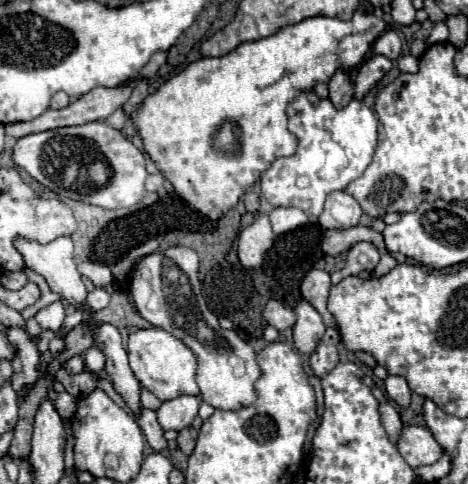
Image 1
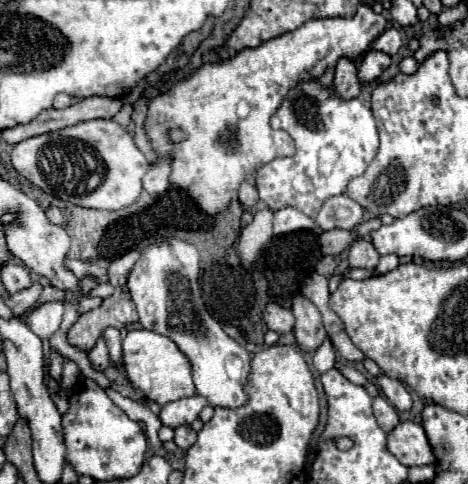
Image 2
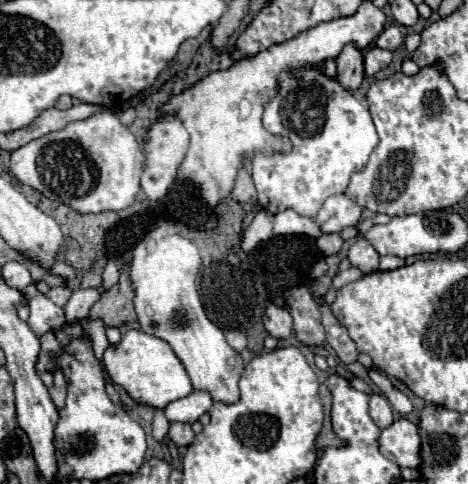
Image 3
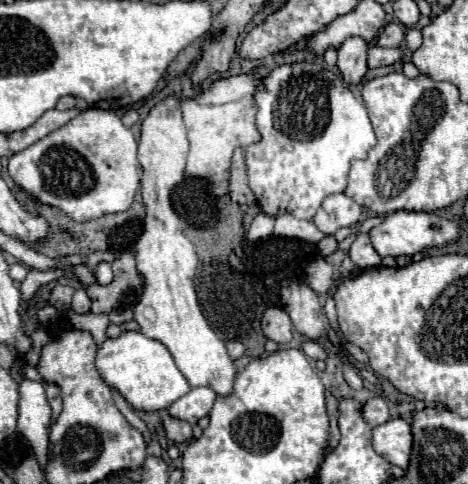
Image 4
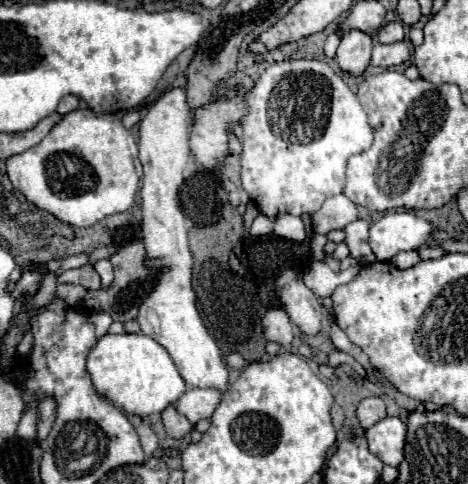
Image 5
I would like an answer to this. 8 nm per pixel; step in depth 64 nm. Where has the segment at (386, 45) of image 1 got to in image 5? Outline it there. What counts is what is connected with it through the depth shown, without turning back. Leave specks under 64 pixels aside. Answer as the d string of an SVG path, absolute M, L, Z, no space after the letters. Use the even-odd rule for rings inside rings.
M398 20L388 22L386 26L382 26L382 28L376 32L376 36L378 36L378 42L382 42L382 44L392 44L392 42L404 40L402 22L398 22Z

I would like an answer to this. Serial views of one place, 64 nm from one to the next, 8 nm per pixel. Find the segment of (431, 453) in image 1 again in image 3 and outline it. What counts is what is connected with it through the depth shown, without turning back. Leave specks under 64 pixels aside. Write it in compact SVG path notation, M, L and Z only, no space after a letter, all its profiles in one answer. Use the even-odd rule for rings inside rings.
M398 418L392 422L392 426L380 430L378 448L400 468L416 468L420 464L418 428L406 418Z

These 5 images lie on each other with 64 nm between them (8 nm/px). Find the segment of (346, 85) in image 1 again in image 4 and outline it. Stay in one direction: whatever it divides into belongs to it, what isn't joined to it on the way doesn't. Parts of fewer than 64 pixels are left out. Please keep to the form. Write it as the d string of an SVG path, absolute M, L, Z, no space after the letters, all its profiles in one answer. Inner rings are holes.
M352 36L342 42L338 48L338 70L342 72L344 82L358 84L362 82L366 70L368 70L368 42L360 36Z

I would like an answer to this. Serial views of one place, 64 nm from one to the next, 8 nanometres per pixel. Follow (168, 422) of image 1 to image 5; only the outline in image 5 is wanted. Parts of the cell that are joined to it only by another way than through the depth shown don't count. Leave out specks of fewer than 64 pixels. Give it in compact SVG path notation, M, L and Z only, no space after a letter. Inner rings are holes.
M190 388L184 392L184 396L178 398L176 406L178 412L182 412L192 424L198 424L204 418L212 418L212 412L216 410L216 404L220 404L220 396L224 392L216 388Z

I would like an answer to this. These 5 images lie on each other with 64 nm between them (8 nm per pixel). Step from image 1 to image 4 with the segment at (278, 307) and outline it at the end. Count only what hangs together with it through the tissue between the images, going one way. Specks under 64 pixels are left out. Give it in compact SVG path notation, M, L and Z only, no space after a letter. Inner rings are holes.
M268 308L262 316L262 332L268 340L286 344L292 340L292 320L282 308Z

